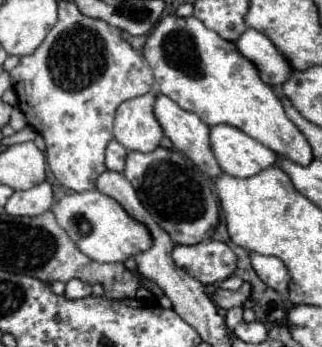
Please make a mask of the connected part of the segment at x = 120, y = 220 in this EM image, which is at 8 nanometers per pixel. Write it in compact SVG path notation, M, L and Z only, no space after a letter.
M97 190L67 194L51 210L59 226L69 232L79 250L97 262L125 262L127 258L149 250L149 246L153 244L153 236L149 234L149 228L145 224L131 218L117 200Z

